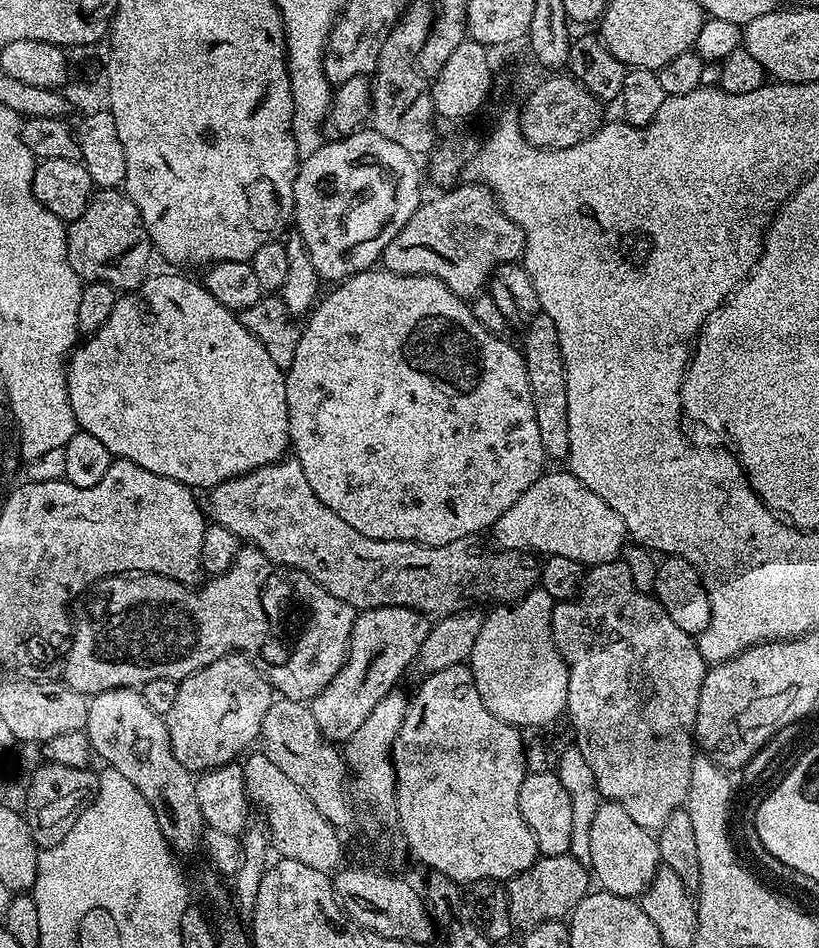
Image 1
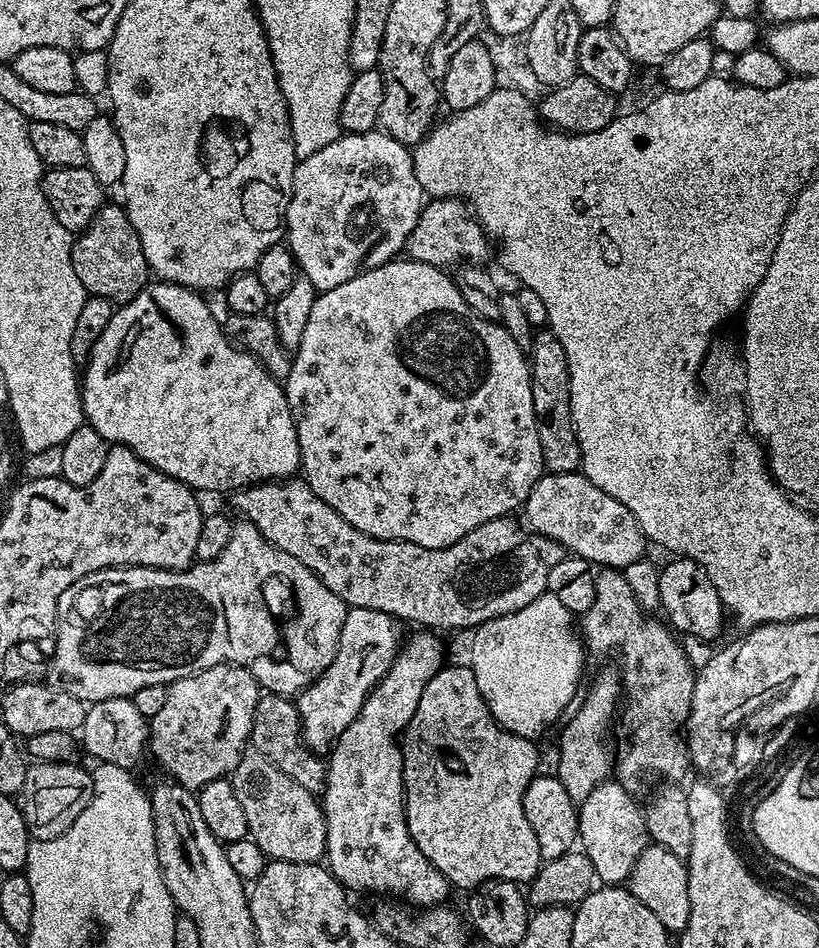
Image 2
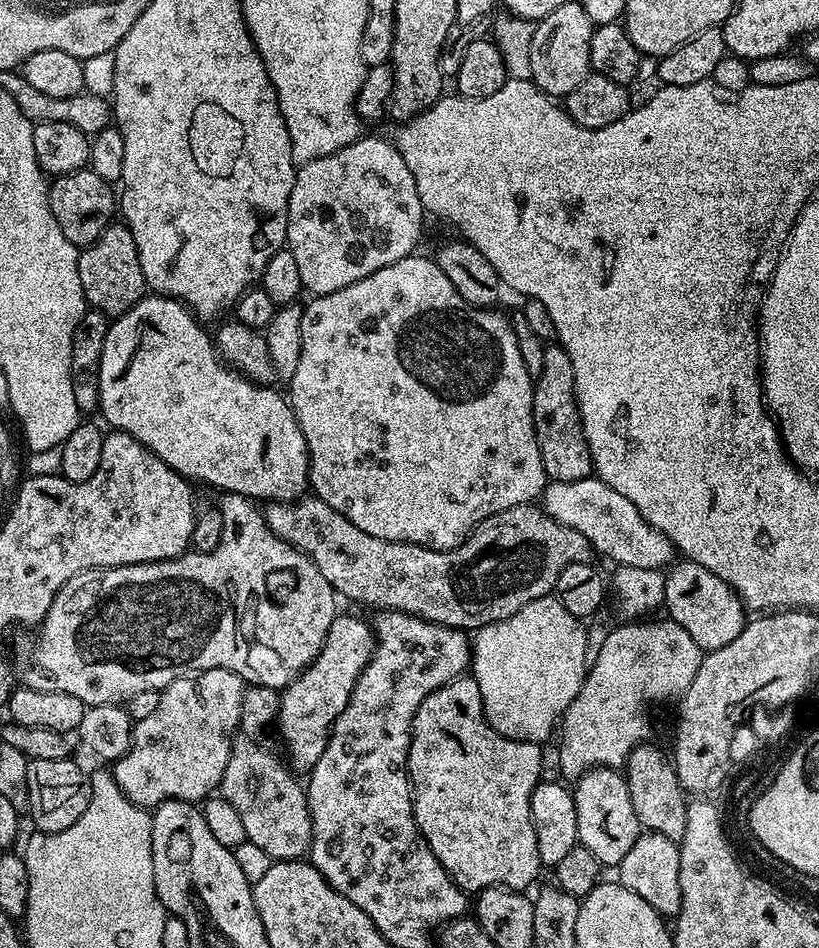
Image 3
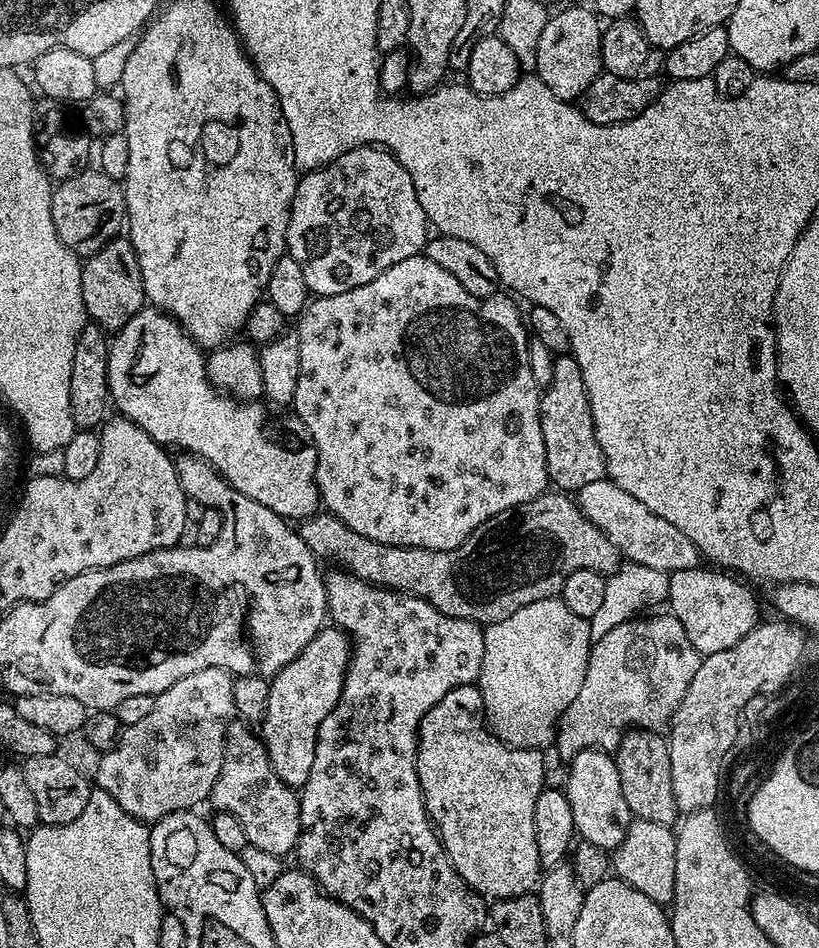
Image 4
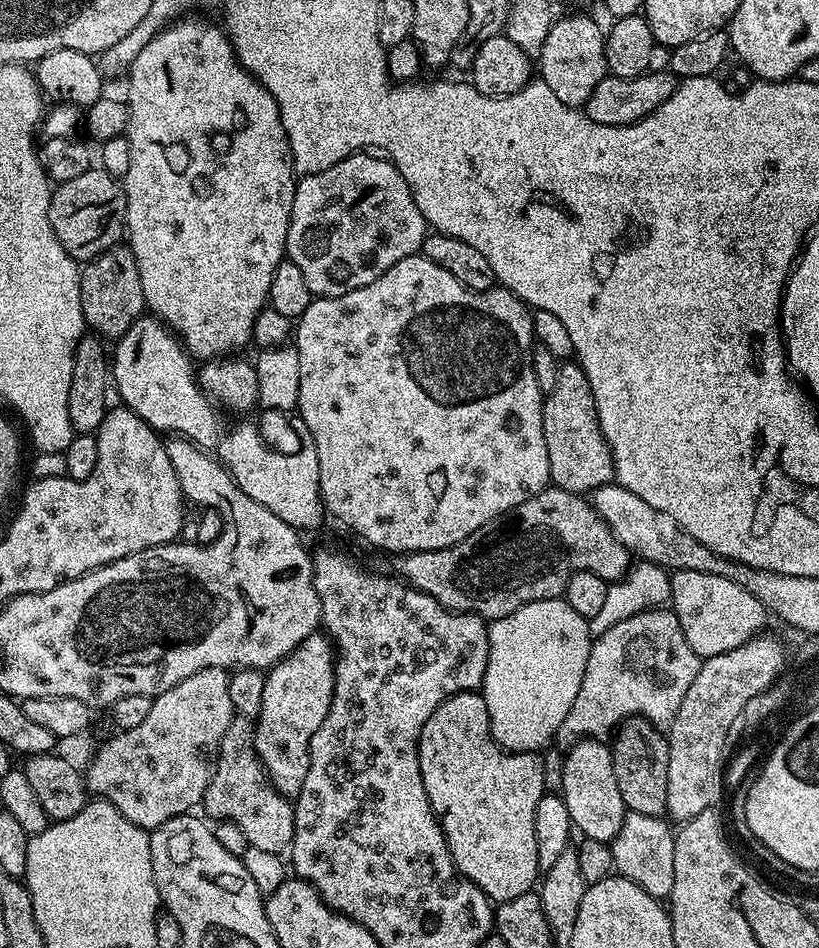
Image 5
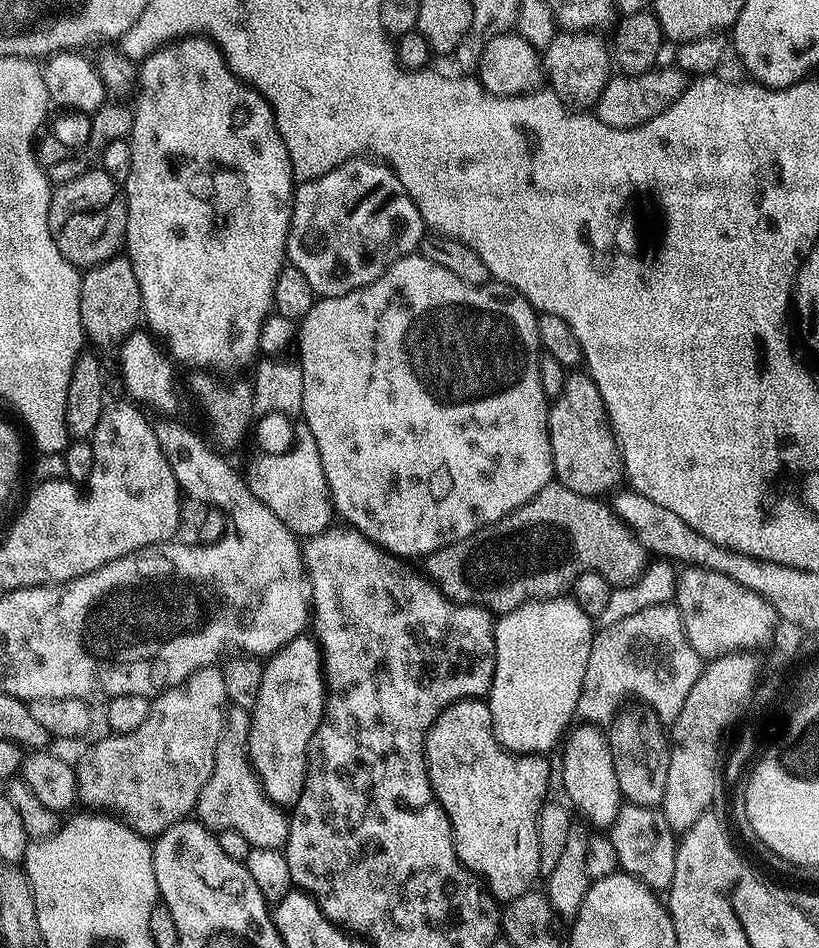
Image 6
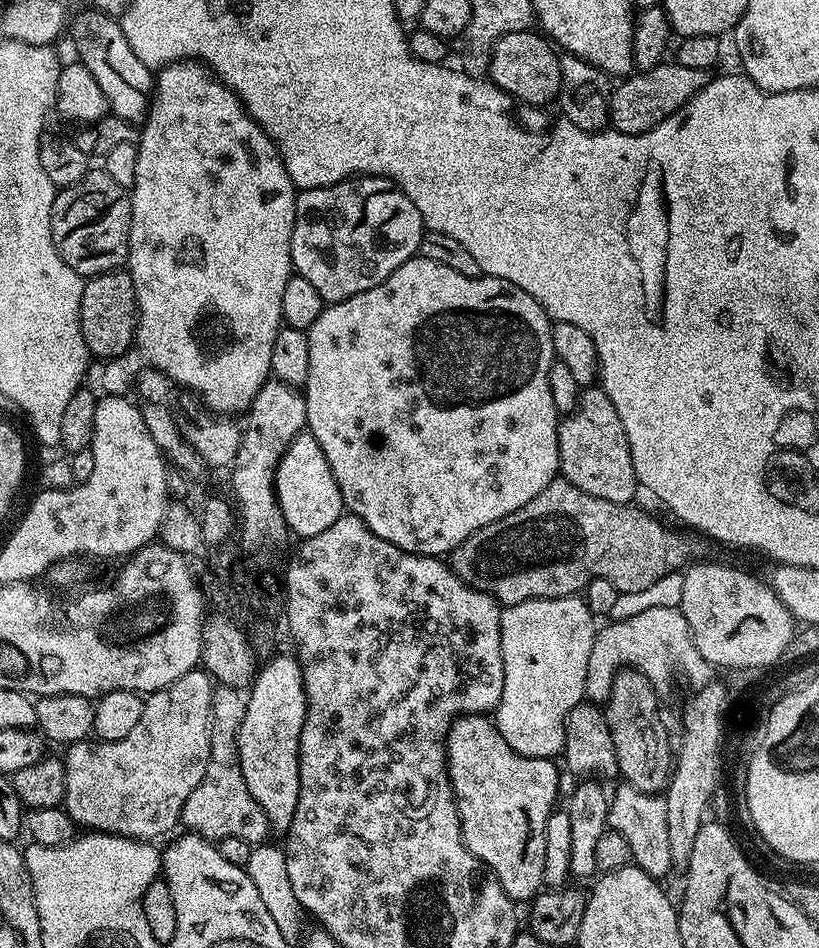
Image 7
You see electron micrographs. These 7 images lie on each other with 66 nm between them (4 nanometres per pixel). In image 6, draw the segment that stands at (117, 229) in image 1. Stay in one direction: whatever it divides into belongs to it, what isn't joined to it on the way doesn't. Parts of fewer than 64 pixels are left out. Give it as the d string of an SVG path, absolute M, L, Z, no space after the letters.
M117 254L111 256L106 262L95 264L87 269L80 278L80 313L84 335L89 345L100 348L119 349L124 340L141 323L142 290L138 286L138 278L134 278L132 263L127 255Z

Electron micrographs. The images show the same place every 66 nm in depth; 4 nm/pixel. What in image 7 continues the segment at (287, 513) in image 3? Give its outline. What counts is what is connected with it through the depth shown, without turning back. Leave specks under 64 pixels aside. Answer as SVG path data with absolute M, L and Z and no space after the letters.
M557 478L542 494L530 498L526 506L518 506L514 514L506 514L506 518L498 518L498 522L490 522L490 526L482 526L470 534L466 542L451 552L450 567L462 583L490 594L501 606L574 596L592 579L612 582L619 593L646 590L646 586L658 582L662 574L681 571L693 559L692 540L687 531L675 532L636 507L594 498L594 494L578 490L569 480Z

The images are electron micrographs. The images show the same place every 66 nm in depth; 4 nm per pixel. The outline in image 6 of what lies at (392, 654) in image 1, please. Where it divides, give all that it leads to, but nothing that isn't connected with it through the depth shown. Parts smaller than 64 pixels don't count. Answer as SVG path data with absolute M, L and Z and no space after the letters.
M311 635L295 636L267 657L262 686L258 686L256 704L250 709L248 760L265 794L285 810L291 810L302 798L312 736L324 716L325 699L320 645Z

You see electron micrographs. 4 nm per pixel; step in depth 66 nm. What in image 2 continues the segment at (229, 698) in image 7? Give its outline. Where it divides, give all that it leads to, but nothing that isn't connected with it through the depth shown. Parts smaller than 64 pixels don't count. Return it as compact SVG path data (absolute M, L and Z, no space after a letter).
M248 750L240 757L238 766L232 772L232 785L242 811L246 813L246 826L250 839L264 852L268 860L281 860L282 862L306 862L319 864L325 859L326 850L326 824L324 822L324 809L321 801L303 786L298 786L294 778L286 778L278 766L266 762L262 754Z

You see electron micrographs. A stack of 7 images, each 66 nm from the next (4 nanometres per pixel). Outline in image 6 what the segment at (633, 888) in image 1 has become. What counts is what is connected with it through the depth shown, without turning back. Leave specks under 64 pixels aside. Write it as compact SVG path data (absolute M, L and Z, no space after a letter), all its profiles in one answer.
M587 722L577 723L563 737L563 748L564 769L561 772L559 769L558 776L559 779L560 776L564 779L564 792L569 796L567 799L570 801L571 807L585 812L593 826L596 827L593 829L611 829L614 818L620 809L622 797L618 778L614 774L614 758L610 754L605 729Z

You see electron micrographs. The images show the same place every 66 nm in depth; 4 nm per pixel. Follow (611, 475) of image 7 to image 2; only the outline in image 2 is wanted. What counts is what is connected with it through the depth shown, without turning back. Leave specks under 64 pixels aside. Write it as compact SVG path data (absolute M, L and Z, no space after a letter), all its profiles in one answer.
M540 330L533 335L530 367L534 414L538 426L538 438L542 442L545 469L549 473L558 474L577 471L580 466L580 447L572 425L572 411L568 401L570 374L566 366L566 350L562 350L562 342L558 342L558 338L551 330Z

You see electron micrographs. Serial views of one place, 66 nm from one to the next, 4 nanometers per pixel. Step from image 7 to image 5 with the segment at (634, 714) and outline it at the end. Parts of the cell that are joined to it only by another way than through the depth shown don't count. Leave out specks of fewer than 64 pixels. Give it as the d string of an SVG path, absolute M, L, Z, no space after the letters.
M628 716L616 725L610 747L614 778L618 782L618 794L622 794L625 809L638 814L663 817L667 810L667 770L670 763L667 735L655 728L644 716Z

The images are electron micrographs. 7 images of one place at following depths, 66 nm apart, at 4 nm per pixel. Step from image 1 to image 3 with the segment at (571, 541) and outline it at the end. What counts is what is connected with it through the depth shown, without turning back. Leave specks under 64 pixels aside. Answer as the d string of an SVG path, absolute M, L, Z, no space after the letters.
M599 478L569 484L549 483L542 493L542 507L550 518L570 526L570 530L578 530L578 534L590 542L593 553L600 555L601 552L606 559L613 560L613 565L663 569L677 559L678 553L670 538L650 526L630 498L618 494L618 490L606 486Z

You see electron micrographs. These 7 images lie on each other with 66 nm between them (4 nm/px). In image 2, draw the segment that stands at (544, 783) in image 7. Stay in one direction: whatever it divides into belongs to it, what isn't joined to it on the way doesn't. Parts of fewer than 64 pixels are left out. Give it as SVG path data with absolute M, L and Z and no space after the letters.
M460 664L445 666L440 669L430 682L426 682L426 690L422 690L422 698L418 698L418 710L414 710L414 718L410 718L408 727L405 728L402 737L402 751L404 754L404 813L410 830L410 838L422 850L422 854L430 863L448 879L449 885L456 884L463 890L477 888L487 880L509 880L521 886L527 885L538 874L540 865L540 851L538 850L538 838L534 838L534 830L530 830L530 822L526 822L526 810L524 809L524 795L526 786L530 786L533 776L537 775L536 748L531 739L508 732L496 723L490 714L486 702L480 696L478 682L474 678L471 667Z

